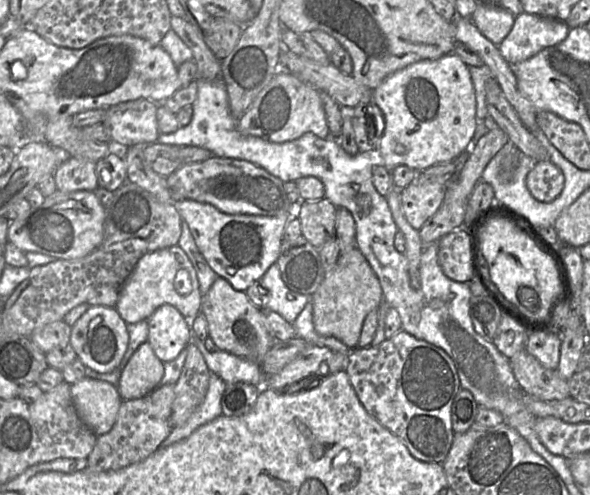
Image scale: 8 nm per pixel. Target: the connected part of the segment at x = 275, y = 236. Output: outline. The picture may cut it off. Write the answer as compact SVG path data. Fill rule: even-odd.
M184 199L174 202L181 218L189 226L195 243L209 266L218 275L226 279L234 289L246 291L255 281L259 281L269 267L277 262L279 257L284 229L291 218L290 213L268 217L247 214L226 214L208 203Z

